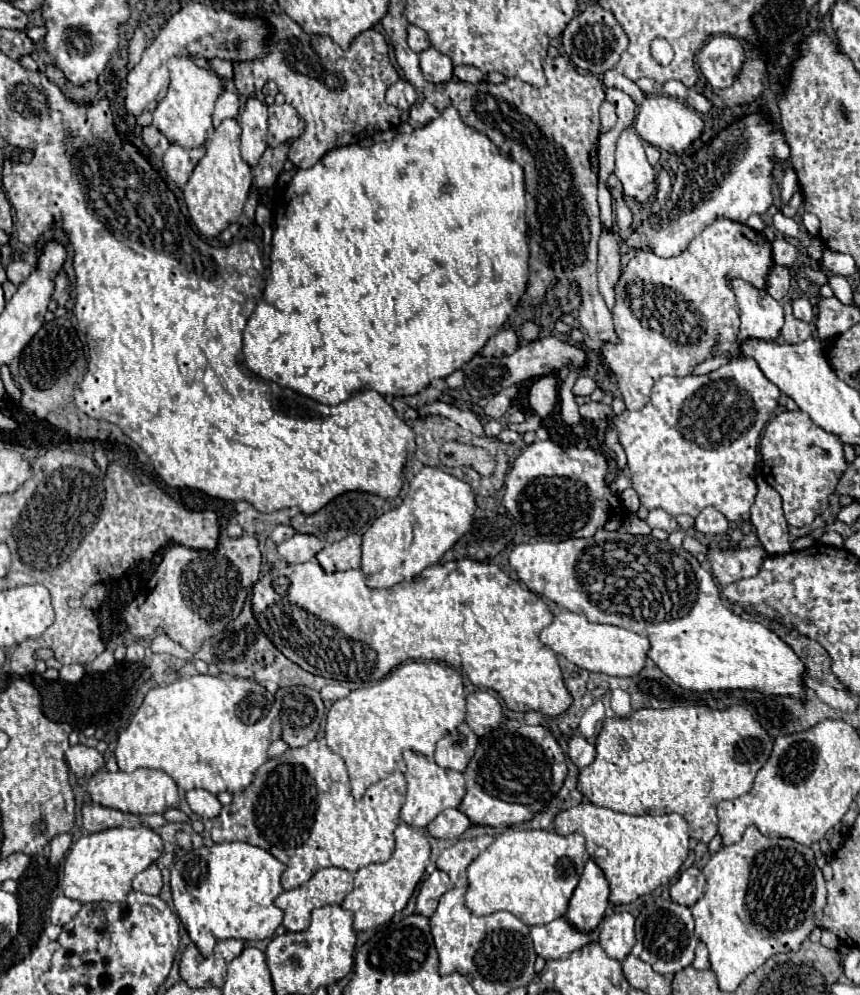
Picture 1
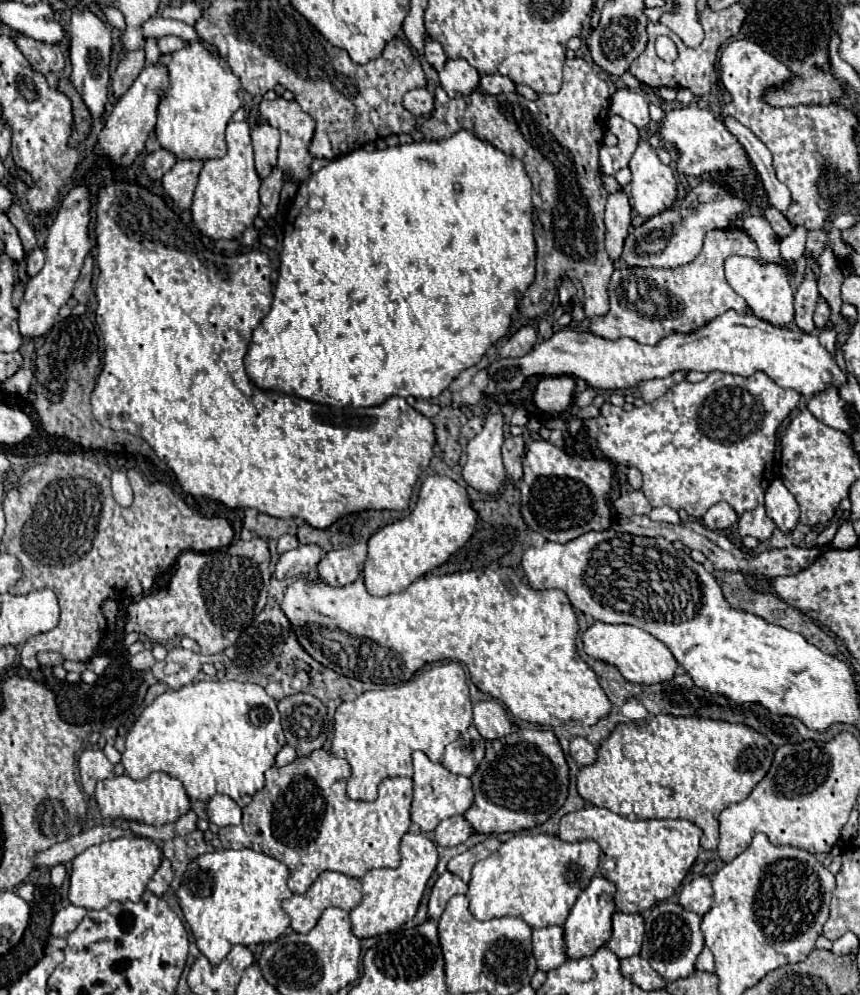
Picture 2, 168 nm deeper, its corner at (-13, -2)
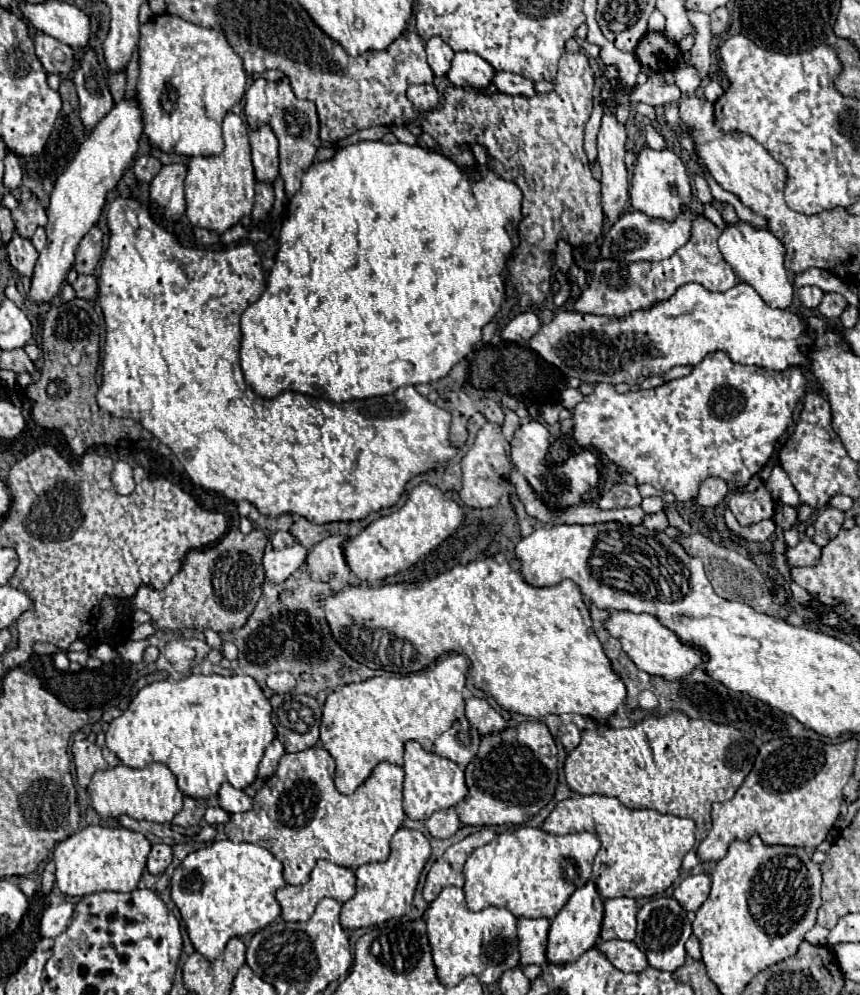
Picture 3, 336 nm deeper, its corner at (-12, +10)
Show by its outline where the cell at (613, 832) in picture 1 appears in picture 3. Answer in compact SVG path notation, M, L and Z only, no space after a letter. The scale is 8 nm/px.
M578 795L578 797L568 797L568 799L560 801L554 807L554 811L546 817L542 831L552 833L552 835L588 831L600 839L602 847L594 859L594 883L596 883L596 891L604 899L608 899L608 897L642 899L642 897L652 897L652 895L664 893L678 877L684 855L696 845L696 839L694 839L696 825L692 819L662 815L652 809L628 809L618 799L604 797L604 795L584 795L584 797Z

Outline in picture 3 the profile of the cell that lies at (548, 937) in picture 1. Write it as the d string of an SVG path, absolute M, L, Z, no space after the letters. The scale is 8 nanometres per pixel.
M518 919L518 947L520 947L520 965L544 965L546 963L546 937L548 937L548 919Z

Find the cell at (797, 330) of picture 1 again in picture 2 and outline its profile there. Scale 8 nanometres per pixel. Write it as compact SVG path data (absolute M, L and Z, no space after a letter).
M811 263L805 267L805 279L801 287L795 293L795 323L801 331L811 333L815 329L813 323L813 311L819 301L819 291L817 291L817 279L811 269Z

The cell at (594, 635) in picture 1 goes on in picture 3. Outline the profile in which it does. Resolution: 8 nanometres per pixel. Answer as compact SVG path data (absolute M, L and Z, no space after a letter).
M614 611L610 615L610 619L606 621L606 627L608 627L610 635L620 639L622 649L628 653L628 657L636 663L638 669L642 669L650 675L664 677L666 681L680 681L682 677L690 675L698 665L708 661L708 657L702 649L684 645L678 639L678 635L672 629L666 629L654 615L648 615L648 613L636 615L630 611Z

